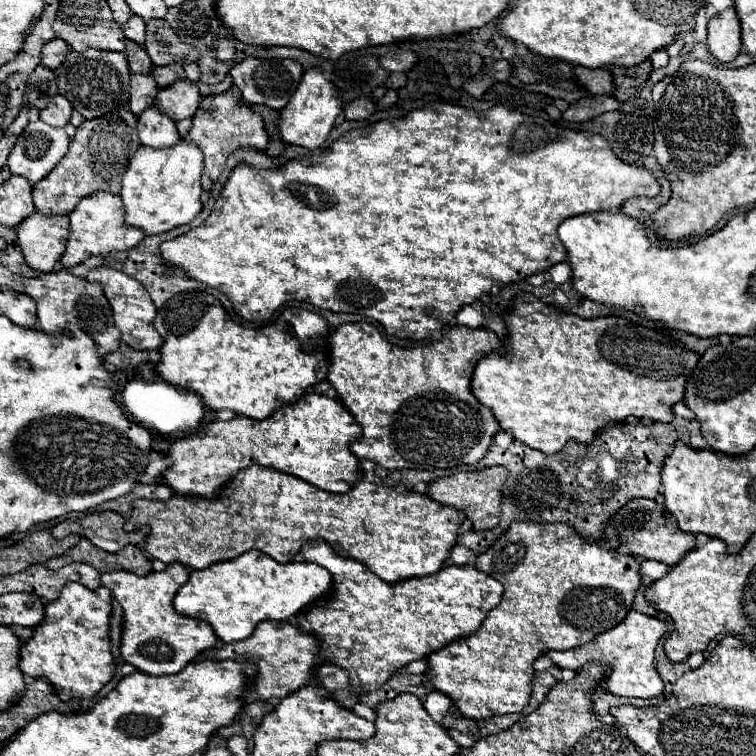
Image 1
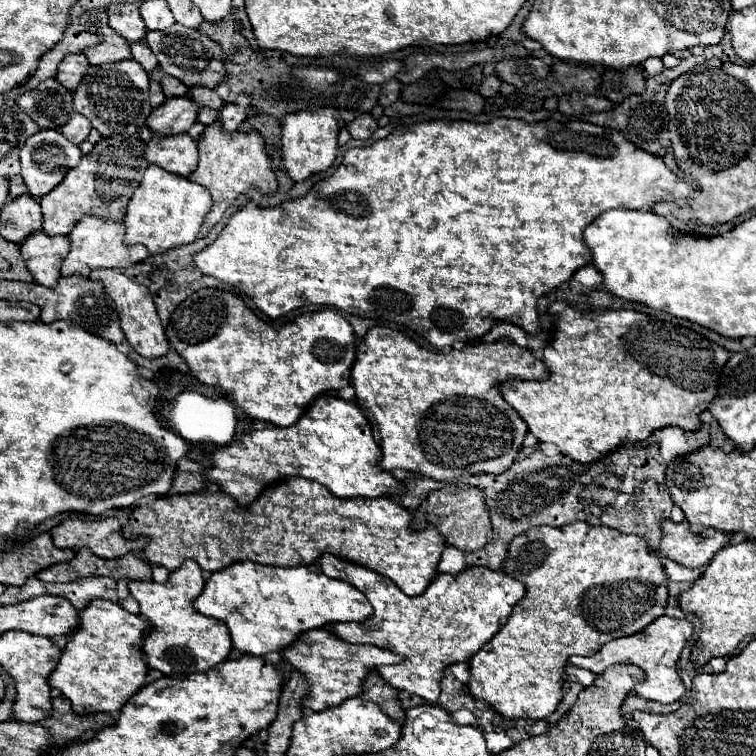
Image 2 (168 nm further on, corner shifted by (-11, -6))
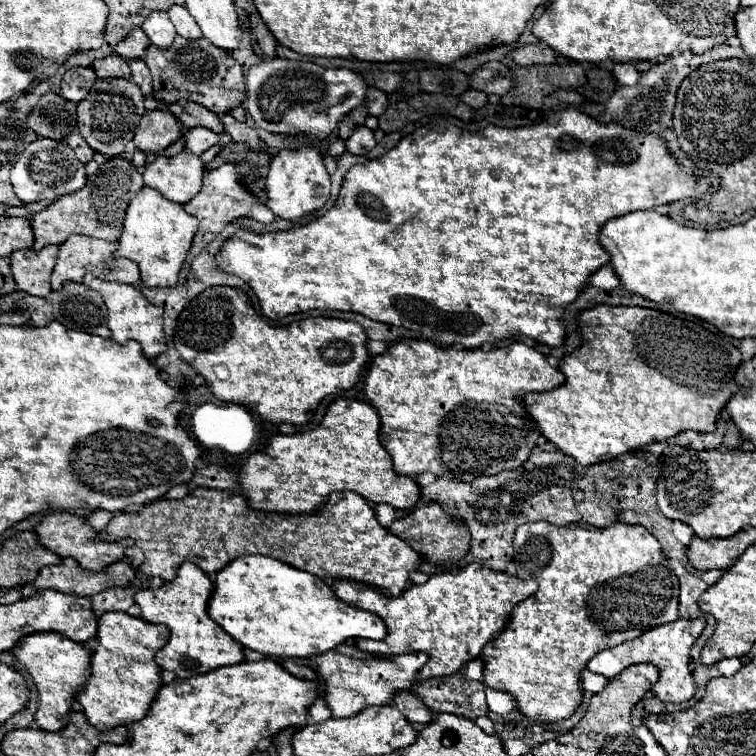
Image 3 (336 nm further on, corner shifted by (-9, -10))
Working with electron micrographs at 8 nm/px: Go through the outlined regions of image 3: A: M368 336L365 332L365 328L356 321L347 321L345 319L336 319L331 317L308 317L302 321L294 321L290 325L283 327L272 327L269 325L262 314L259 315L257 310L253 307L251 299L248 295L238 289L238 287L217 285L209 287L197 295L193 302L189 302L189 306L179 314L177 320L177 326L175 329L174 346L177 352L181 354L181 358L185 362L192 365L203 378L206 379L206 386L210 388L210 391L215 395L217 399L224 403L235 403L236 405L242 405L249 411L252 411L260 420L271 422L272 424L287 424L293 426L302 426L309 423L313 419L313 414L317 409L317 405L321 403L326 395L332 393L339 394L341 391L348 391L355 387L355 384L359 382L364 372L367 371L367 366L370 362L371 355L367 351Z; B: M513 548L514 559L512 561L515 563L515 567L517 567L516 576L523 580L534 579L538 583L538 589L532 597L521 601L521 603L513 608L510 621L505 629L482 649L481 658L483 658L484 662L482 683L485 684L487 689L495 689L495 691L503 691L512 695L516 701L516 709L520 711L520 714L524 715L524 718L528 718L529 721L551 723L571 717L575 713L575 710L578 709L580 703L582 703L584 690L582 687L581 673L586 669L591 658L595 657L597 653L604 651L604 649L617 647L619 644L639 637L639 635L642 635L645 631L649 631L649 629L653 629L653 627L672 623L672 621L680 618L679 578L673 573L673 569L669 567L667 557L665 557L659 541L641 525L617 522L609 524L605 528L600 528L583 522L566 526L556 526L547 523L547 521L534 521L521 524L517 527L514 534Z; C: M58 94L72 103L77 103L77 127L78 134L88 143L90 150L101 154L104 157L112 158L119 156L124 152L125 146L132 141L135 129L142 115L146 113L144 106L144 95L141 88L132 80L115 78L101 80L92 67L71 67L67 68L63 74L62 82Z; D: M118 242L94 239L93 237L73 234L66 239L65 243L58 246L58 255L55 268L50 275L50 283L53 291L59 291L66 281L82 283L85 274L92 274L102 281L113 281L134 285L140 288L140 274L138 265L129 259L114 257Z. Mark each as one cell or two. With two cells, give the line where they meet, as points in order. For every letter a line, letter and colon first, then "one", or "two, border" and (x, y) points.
A: one
B: one
C: two, border (98, 79), (85, 97), (77, 103)
D: one

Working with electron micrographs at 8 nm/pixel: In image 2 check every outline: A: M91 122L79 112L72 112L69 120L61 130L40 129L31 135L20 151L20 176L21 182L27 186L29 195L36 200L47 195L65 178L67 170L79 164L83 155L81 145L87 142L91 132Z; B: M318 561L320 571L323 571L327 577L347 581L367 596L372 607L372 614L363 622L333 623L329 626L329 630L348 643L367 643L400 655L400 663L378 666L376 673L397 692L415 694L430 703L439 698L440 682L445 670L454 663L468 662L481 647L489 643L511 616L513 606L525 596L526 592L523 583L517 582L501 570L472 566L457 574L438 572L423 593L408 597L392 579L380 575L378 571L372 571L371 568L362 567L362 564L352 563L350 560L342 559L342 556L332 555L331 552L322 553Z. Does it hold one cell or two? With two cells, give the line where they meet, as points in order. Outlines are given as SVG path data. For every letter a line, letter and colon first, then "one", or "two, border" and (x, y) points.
A: two, border (59, 132), (70, 140), (80, 146)
B: one

